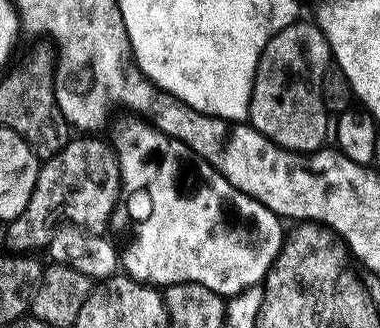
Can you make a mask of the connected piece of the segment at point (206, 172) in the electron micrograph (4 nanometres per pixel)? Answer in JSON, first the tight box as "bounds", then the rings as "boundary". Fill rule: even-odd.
{"bounds":[115,124,282,296],"boundary":[[[148,124],[129,126],[115,141],[121,161],[121,183],[127,197],[123,210],[133,221],[133,235],[129,238],[119,262],[124,273],[136,282],[158,288],[173,286],[176,282],[198,282],[203,288],[222,296],[242,294],[245,289],[264,283],[273,262],[281,255],[282,219],[259,200],[239,192],[207,160],[200,158],[187,144],[169,138]]]}

